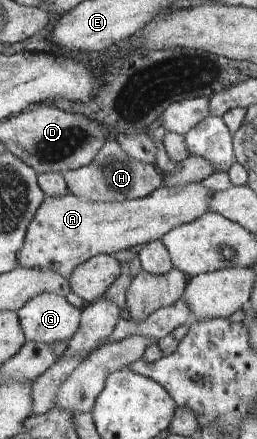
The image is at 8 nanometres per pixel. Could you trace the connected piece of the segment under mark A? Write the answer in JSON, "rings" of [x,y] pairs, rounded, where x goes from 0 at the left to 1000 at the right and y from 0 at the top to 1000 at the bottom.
{"rings":[[[778,412],[693,421],[693,426],[630,421],[568,449],[471,460],[354,460],[296,449],[296,442],[272,437],[233,449],[187,446],[156,467],[105,522],[101,547],[70,576],[74,604],[109,613],[206,613],[253,633],[268,633],[296,608],[370,581],[428,581],[506,567],[525,558],[560,558],[560,554],[623,547],[665,522],[774,501],[778,494],[821,481],[821,458],[833,446],[837,437],[786,421]]]}

